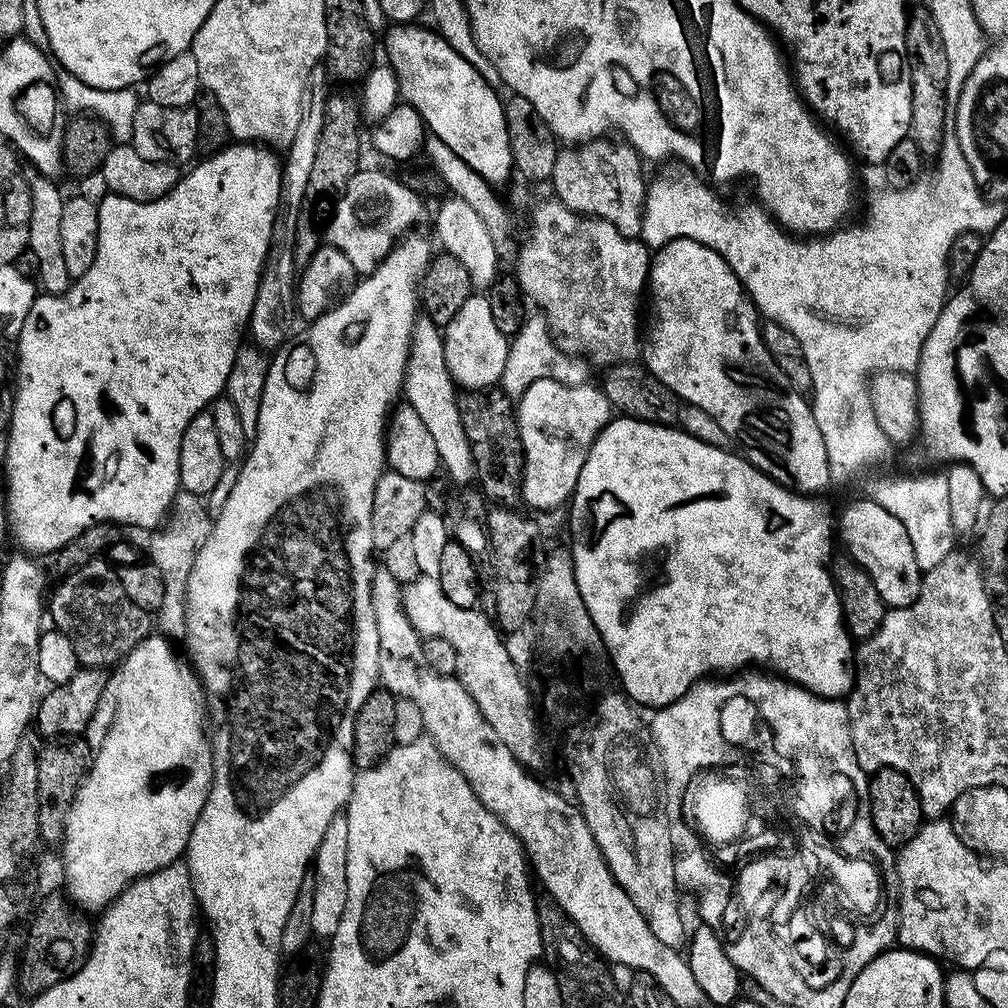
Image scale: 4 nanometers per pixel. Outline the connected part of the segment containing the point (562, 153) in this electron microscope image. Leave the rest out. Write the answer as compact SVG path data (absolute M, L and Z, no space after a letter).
M601 138L589 140L587 144L564 146L556 153L554 170L550 187L553 188L555 199L560 200L570 210L580 213L581 216L595 216L597 220L610 222L623 236L639 237L640 228L646 223L646 180L640 169L642 158L627 142L611 144L611 139Z

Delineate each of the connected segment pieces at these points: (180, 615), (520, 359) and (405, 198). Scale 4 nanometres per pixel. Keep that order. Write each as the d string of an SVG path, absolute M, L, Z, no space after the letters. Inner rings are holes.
M239 461L227 462L218 481L207 491L206 505L199 500L197 493L192 490L181 490L176 493L172 507L166 517L166 523L147 533L146 556L154 567L162 574L162 586L166 586L166 592L162 594L162 606L154 613L154 624L159 635L169 641L187 637L186 614L188 613L188 579L190 570L194 570L194 558L206 546L206 538L210 538L212 522L218 518L225 506L226 498L234 488L237 474L240 473Z
M534 310L525 315L519 331L509 341L506 365L500 378L500 388L516 398L538 379L554 379L562 385L578 387L589 381L588 371L590 366L583 357L570 356L557 347L548 329L545 316L538 310Z
M363 168L353 172L346 190L336 201L334 211L330 216L330 223L326 228L326 236L332 246L340 250L342 254L346 254L357 273L367 274L380 265L381 260L392 251L394 245L405 233L415 229L412 227L424 216L423 199L425 197L409 188L403 179L395 180L390 173L379 172L376 168Z

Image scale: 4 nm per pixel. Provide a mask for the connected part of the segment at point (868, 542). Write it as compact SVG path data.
M874 499L856 500L840 512L840 540L848 551L845 553L872 575L874 586L878 586L878 594L888 608L910 606L916 601L920 593L922 569L915 558L910 535L894 514Z

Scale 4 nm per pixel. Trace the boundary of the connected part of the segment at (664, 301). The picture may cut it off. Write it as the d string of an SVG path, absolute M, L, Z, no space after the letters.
M690 238L671 240L668 244L663 244L655 255L651 257L646 292L649 297L652 295L652 301L649 304L647 301L646 304L646 331L642 336L642 360L644 356L645 364L643 364L643 367L656 380L662 381L672 391L673 396L679 398L685 405L693 404L702 410L706 410L706 414L710 414L710 418L714 418L714 422L718 422L718 426L722 430L726 430L726 434L733 441L745 440L748 444L757 444L762 451L769 452L772 456L777 456L780 459L781 470L788 475L788 480L792 483L789 485L795 491L801 494L820 494L816 492L822 491L827 484L830 484L830 477L826 447L822 440L822 434L818 430L818 426L815 425L812 405L801 393L789 390L790 381L788 377L774 363L770 350L764 345L762 317L756 310L756 301L748 295L748 292L744 289L743 282L736 277L734 270L728 265L727 259L722 258L722 254L710 250L710 246L706 246L702 242L694 242Z

